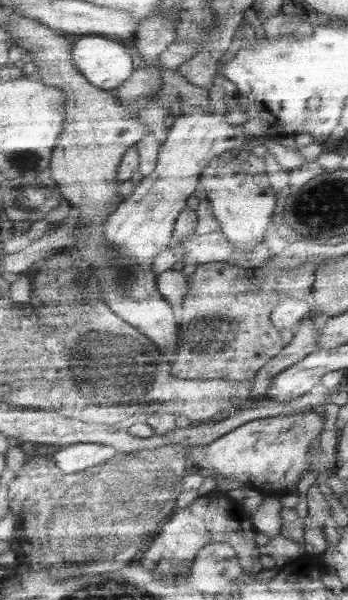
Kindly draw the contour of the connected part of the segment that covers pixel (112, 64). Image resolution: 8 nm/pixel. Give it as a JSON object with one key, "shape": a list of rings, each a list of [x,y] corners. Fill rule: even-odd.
{"shape":[[[82,35],[74,43],[74,63],[90,83],[104,91],[118,91],[136,71],[128,47],[100,35]]]}

